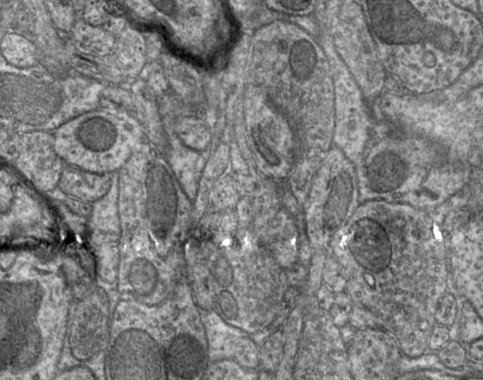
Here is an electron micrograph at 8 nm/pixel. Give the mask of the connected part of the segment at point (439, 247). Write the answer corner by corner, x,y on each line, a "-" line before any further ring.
368,200
359,203
347,222
335,232
329,253
342,266
345,292
353,304
369,309
382,320
382,329
396,338
403,355
417,358
426,353
430,334
436,325
439,300
450,287
446,234
441,225
428,212
410,204

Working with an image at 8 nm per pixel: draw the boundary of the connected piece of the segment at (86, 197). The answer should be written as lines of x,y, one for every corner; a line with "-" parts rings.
66,165
57,187
67,196
93,203
107,193
111,184
110,179
111,173
92,173

